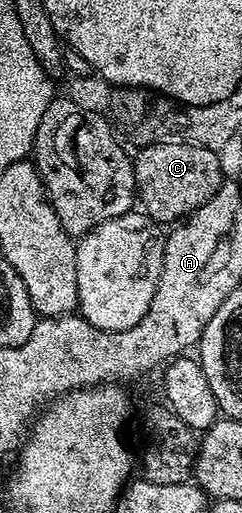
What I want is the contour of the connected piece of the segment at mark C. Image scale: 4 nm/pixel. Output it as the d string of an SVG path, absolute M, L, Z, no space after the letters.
M151 144L140 148L137 153L132 165L136 194L139 203L144 203L142 208L146 215L161 226L183 221L207 200L214 198L226 179L226 173L220 169L221 157L209 148L189 144Z

